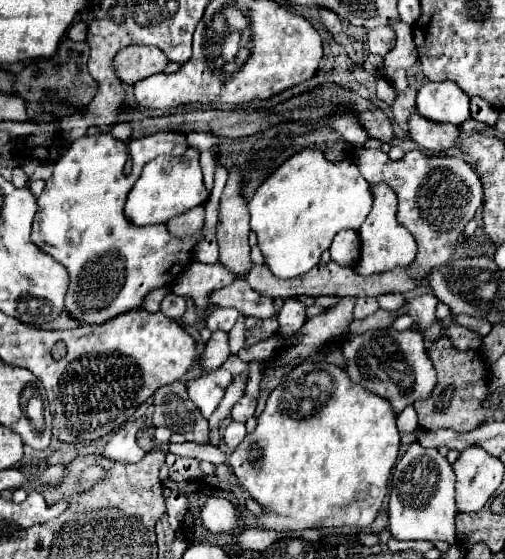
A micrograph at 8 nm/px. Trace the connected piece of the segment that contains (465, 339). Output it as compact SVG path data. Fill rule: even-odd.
M452 324L450 328L444 330L444 334L452 338L458 350L478 350L482 346L482 336L478 336L478 332L460 324Z

